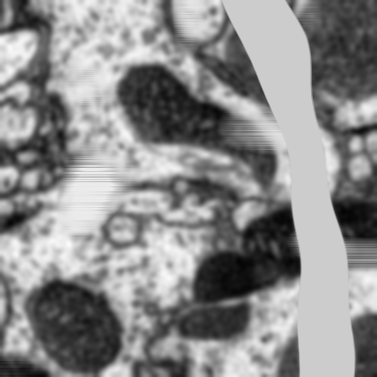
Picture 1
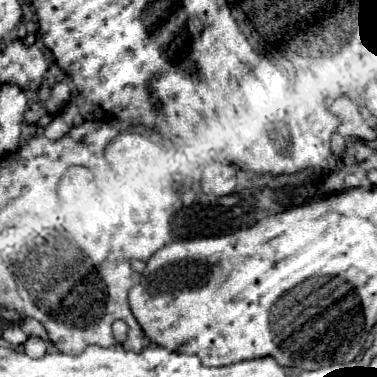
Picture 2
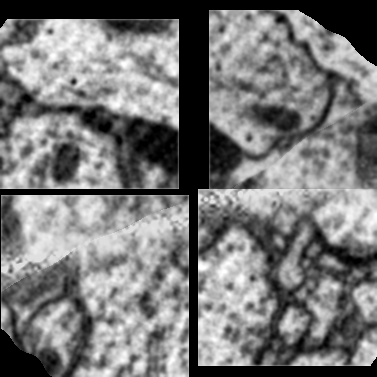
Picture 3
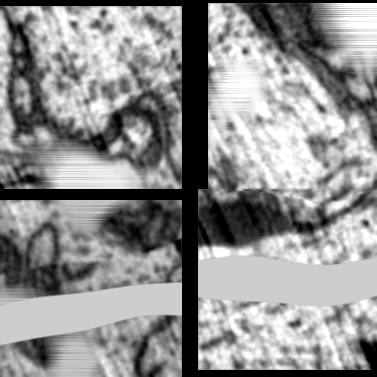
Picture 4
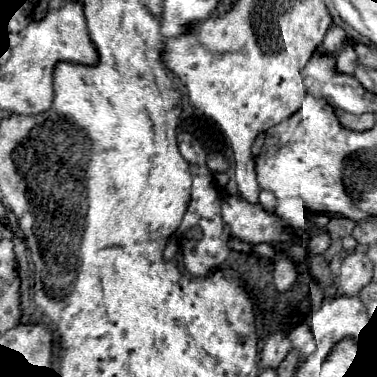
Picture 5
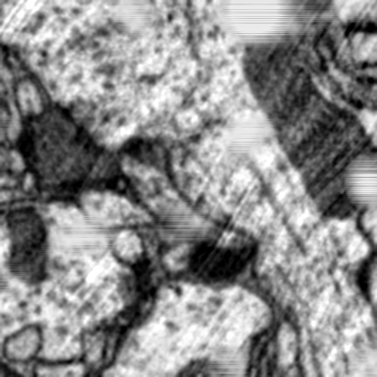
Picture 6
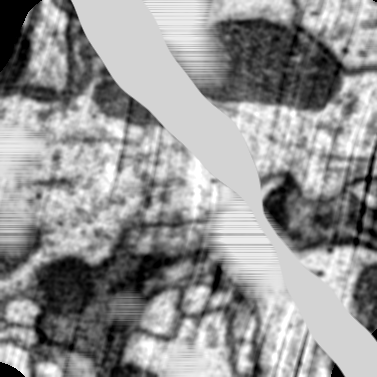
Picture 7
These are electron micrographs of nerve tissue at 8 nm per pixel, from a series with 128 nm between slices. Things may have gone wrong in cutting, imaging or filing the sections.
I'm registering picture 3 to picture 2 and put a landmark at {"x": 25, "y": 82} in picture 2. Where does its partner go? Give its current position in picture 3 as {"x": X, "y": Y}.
{"x": 302, "y": 310}

